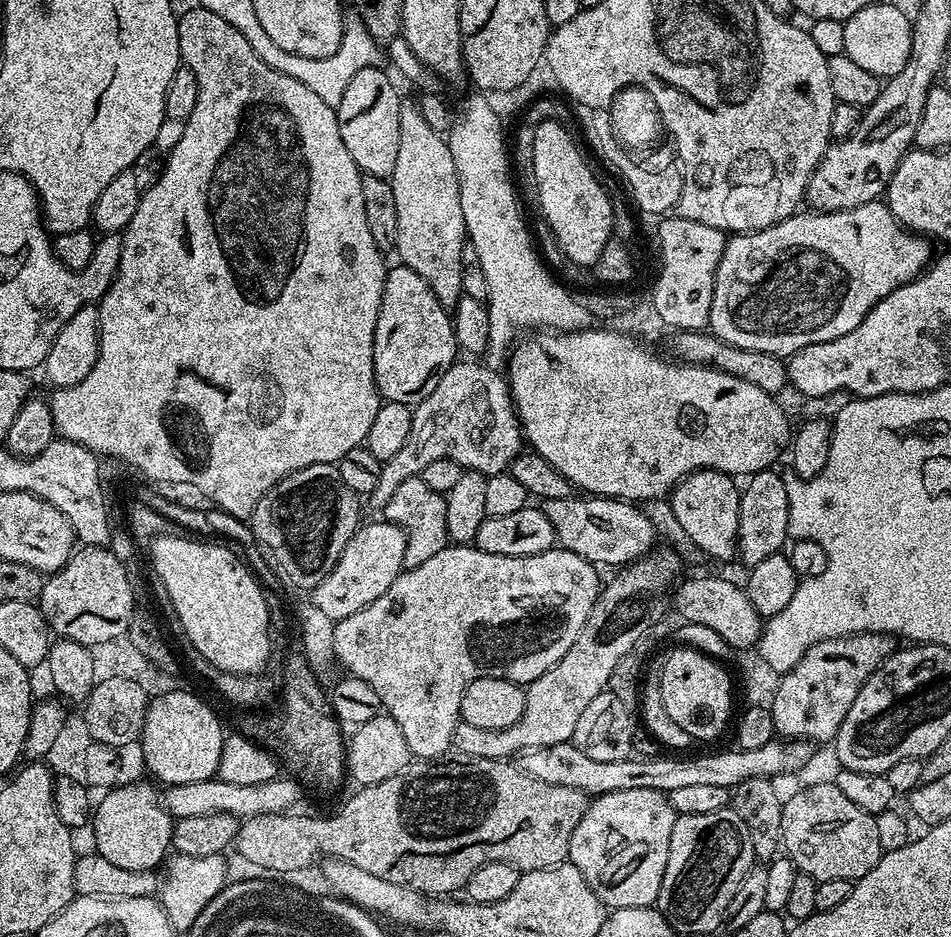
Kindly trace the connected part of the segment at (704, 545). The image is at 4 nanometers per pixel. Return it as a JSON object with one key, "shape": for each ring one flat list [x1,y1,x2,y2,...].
{"shape":[[703,468,700,472,691,472,685,480,679,480,670,493,670,501,679,525,686,530,692,542,704,552,705,557,716,560,728,560,737,555,738,506,741,489,736,488,737,481,725,472,715,472]]}

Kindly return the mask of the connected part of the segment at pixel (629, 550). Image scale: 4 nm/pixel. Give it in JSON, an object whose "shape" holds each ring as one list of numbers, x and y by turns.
{"shape":[[569,494,566,498,543,501,542,507,546,518,550,518,550,526,554,526,556,544,597,566,627,566,645,555,651,549,648,547,658,540,643,507,626,500,612,500,608,496,585,498,580,494]]}

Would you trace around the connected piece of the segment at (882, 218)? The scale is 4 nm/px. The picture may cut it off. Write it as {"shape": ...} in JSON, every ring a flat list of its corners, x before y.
{"shape":[[880,200,841,212,800,210,769,228,729,235,714,278,708,328,730,346,781,358,811,344,842,338,886,294,915,280,929,267,934,251,927,243,931,244,923,235,909,232,896,221,887,203]]}

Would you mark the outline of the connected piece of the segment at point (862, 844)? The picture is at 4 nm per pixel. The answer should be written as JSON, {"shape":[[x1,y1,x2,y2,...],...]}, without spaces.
{"shape":[[835,782,800,788,784,800,780,842,797,872,804,872,818,882,834,878,861,880,874,870,882,855,876,818,854,806]]}

